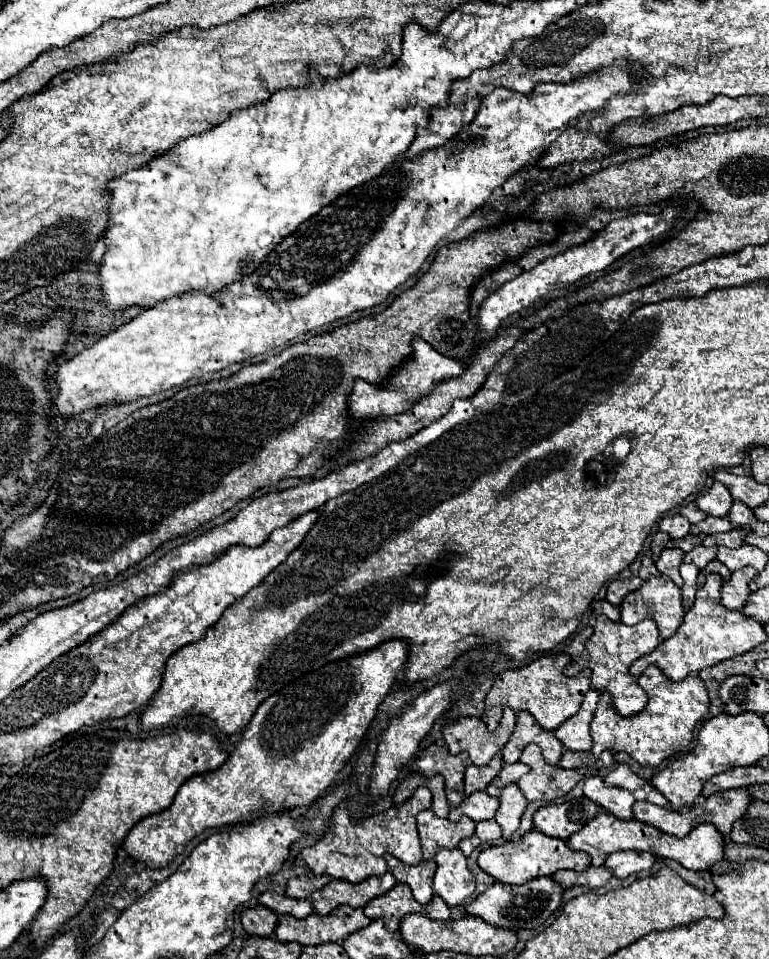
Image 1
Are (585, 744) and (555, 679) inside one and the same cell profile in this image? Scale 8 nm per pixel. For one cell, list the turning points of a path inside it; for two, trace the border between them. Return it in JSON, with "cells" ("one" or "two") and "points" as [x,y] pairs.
{"cells":"two","points":[[553,731],[559,728],[565,720],[569,720],[571,716],[575,717],[583,703],[585,694],[592,687]]}

